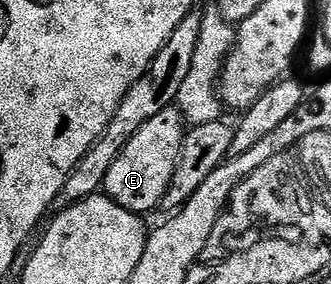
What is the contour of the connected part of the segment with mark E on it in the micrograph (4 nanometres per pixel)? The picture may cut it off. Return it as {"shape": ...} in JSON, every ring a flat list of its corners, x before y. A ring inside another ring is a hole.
{"shape":[[175,106,150,118,150,122,146,122,130,142,126,142,126,150,114,158,114,166,110,166,110,174,106,174,104,179,103,195,137,214,148,214,151,208,159,209,170,186,170,178,174,178,174,166,178,166,185,131,184,118]]}

